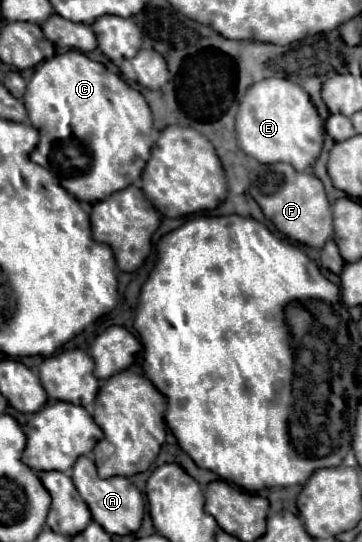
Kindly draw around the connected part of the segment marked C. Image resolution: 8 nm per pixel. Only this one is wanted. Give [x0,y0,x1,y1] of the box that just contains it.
[23,51,153,203]

